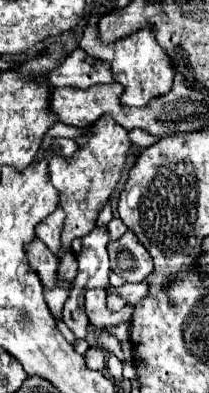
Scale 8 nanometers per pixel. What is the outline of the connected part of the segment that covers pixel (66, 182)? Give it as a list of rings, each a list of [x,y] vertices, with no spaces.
[[[103,115],[97,123],[93,123],[93,137],[79,147],[73,159],[59,159],[57,155],[57,159],[49,163],[51,183],[61,193],[59,207],[67,213],[63,233],[61,233],[63,251],[71,249],[71,241],[75,237],[83,237],[95,229],[97,215],[105,207],[111,191],[115,189],[121,177],[119,173],[123,169],[129,147],[131,147],[131,141],[127,137],[127,131],[123,127],[117,127],[109,115]]]

